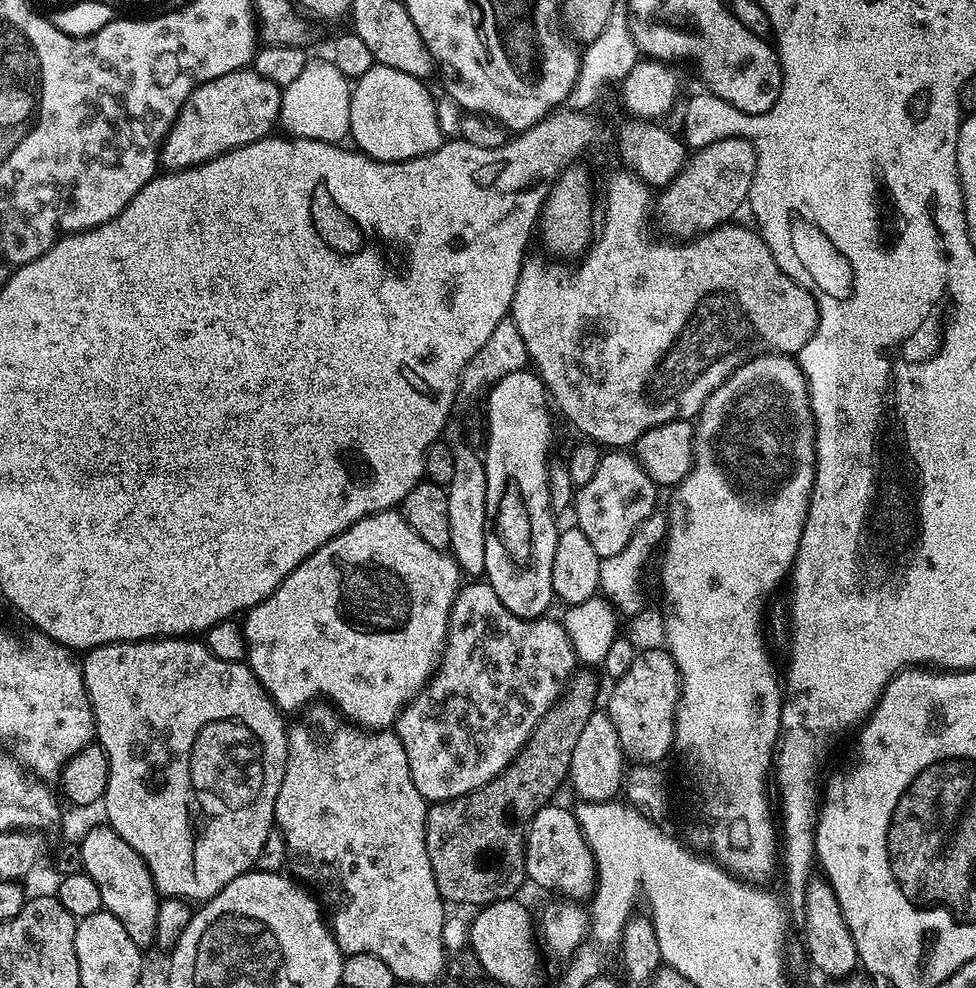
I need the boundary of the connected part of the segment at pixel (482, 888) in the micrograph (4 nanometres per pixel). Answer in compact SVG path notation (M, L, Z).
M580 670L568 681L555 706L538 722L530 738L522 746L522 750L512 759L512 764L502 770L486 786L474 790L470 794L462 794L453 800L437 800L428 809L424 841L426 854L430 854L430 870L434 870L434 882L438 886L438 894L449 905L476 904L483 906L499 900L511 900L517 895L523 884L524 874L524 838L526 829L534 814L542 810L553 799L552 796L569 779L571 758L574 746L577 745L581 731L592 712L597 711L596 695L600 692L600 684L596 681L596 672Z

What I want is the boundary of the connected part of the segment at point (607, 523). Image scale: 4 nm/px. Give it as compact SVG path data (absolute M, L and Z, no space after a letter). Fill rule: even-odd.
M609 451L601 455L594 478L575 489L575 527L580 528L586 538L590 538L590 546L598 550L601 558L618 554L630 542L630 538L640 531L645 523L643 520L655 510L656 492L658 486L631 451Z

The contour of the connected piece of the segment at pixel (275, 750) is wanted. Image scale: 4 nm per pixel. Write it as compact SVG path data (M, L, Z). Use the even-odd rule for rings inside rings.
M157 638L155 640L127 640L126 642L118 642L117 644L103 644L97 648L89 648L83 653L82 667L84 670L84 685L86 686L86 694L90 698L90 706L94 714L94 722L96 723L95 743L102 746L102 750L106 750L106 758L108 759L108 781L106 782L106 790L102 801L102 809L108 815L106 820L107 827L114 829L120 835L122 842L134 846L134 850L142 858L142 862L146 862L146 866L150 870L150 878L154 878L154 886L161 897L171 898L174 900L187 900L189 902L203 902L212 900L220 891L230 882L234 882L234 878L238 878L242 874L253 871L256 868L256 859L258 854L262 854L262 845L266 843L266 834L270 834L270 830L274 826L276 818L276 799L278 798L278 790L282 786L282 778L286 770L286 758L288 757L288 728L284 724L285 717L282 715L276 703L270 699L264 687L258 682L258 678L250 671L247 663L235 660L234 662L226 662L222 658L214 658L214 654L210 654L207 643L201 642L196 638Z

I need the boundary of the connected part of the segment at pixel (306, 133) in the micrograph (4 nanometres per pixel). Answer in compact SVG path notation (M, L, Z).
M309 59L306 70L281 91L279 127L284 127L283 131L291 137L340 144L343 136L345 139L349 135L351 97L352 84L342 70L337 70L329 60Z

